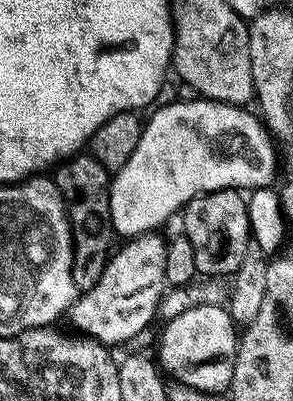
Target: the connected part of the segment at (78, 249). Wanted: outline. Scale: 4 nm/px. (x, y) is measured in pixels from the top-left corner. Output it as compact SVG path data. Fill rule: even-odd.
M81 151L54 169L58 191L64 196L68 210L68 222L72 228L72 281L77 290L86 291L102 279L102 271L108 265L113 252L114 234L110 219L110 170L102 167L91 152Z

